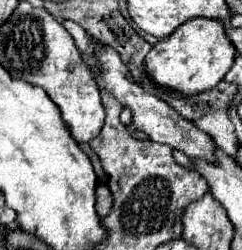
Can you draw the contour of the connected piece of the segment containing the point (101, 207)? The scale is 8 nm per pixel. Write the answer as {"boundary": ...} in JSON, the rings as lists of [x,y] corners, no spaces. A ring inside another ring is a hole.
{"boundary":[[[100,184],[96,188],[96,194],[98,194],[98,202],[96,202],[96,212],[104,218],[108,212],[110,212],[110,206],[112,206],[112,198],[110,198],[110,190],[106,184]]]}

